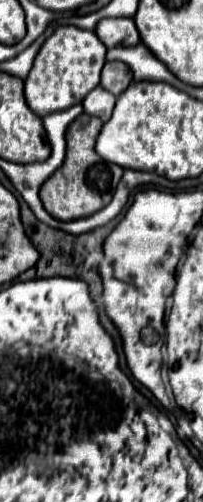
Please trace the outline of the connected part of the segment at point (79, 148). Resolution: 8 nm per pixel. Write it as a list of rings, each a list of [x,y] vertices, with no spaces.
[[[80,114],[66,130],[66,142],[68,142],[66,160],[40,188],[40,200],[46,212],[50,212],[50,216],[54,216],[56,220],[68,222],[68,220],[92,216],[94,212],[104,208],[116,192],[116,186],[124,170],[112,162],[102,160],[96,154],[94,144],[100,130],[102,130],[102,120],[88,114]]]

